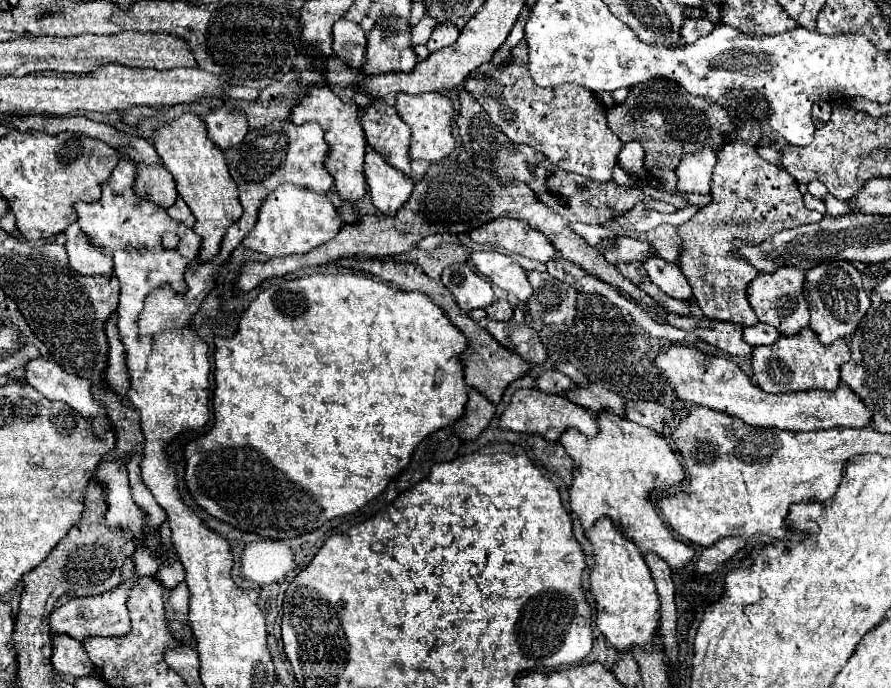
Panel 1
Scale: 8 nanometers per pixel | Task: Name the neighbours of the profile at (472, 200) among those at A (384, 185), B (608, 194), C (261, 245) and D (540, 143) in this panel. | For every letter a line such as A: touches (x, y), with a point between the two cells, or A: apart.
A: touches (402, 206)
B: touches (527, 186)
C: touches (310, 250)
D: apart

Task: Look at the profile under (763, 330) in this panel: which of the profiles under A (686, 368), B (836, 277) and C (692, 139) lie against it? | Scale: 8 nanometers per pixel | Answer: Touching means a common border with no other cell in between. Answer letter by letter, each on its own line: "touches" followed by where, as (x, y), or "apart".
A: apart
B: apart
C: apart

